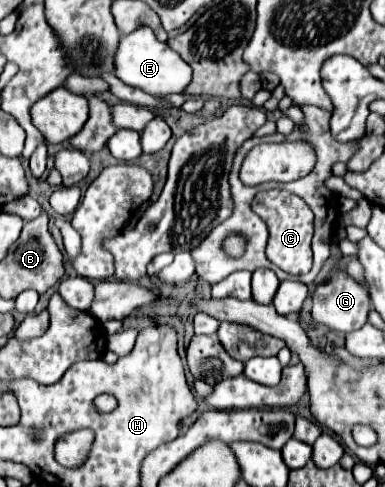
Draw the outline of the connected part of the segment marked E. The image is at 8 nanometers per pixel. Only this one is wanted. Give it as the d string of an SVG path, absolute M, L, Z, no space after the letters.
M139 27L129 35L121 35L117 55L113 55L113 73L129 87L143 89L151 95L181 93L191 81L191 67L167 43L155 39L149 27Z

